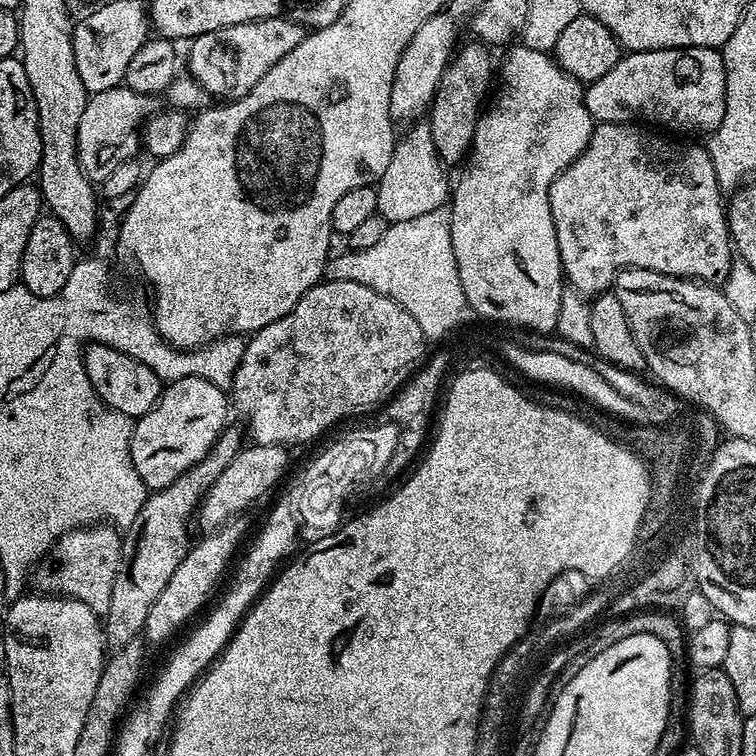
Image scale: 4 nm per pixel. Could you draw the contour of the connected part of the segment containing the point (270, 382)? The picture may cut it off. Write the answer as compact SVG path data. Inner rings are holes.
M327 278L315 284L282 318L262 326L258 331L251 333L250 339L244 346L244 357L240 363L238 373L238 384L240 388L248 395L248 404L252 407L252 440L257 444L278 444L283 445L284 440L312 440L315 436L320 436L327 430L331 424L339 422L343 416L348 416L351 412L356 412L359 408L368 408L371 404L383 405L385 401L396 395L401 388L411 379L413 375L421 368L421 365L430 355L429 337L424 335L422 326L413 316L403 308L394 298L386 294L378 294L370 286L362 286L362 282L350 282L349 280L329 280ZM268 416L269 424L264 424L264 419Z

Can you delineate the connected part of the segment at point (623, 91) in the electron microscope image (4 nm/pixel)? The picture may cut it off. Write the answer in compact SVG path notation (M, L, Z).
M659 48L653 52L628 52L621 55L618 63L610 69L609 72L600 80L593 80L587 85L588 89L583 89L582 95L584 98L584 105L589 114L600 122L620 122L625 119L624 112L633 112L636 117L644 122L651 122L653 125L659 126L664 130L671 130L676 134L684 134L680 132L705 132L711 134L716 131L716 127L722 122L724 117L724 87L726 86L726 74L724 73L724 57L717 49L714 48Z

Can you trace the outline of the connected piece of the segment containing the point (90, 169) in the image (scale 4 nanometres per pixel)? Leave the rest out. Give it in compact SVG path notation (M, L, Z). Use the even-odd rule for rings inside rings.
M127 86L93 92L82 110L82 122L78 122L78 146L76 153L82 170L94 182L103 182L122 162L133 159L142 148L142 125L153 115L153 97L136 92Z

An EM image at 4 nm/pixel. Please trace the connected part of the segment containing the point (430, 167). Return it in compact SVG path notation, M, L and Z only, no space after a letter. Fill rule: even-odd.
M427 123L414 125L409 136L401 135L397 139L390 164L375 181L377 213L396 224L431 212L450 192L450 184L444 181L444 171L446 165L436 152L431 127Z

